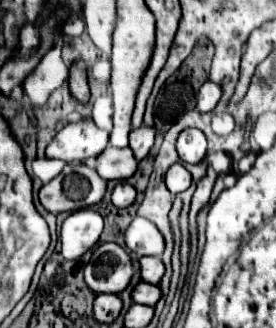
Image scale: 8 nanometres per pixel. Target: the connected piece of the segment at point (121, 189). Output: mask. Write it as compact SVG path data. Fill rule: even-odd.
M118 182L112 190L112 204L116 208L128 208L136 198L136 190L128 182Z

